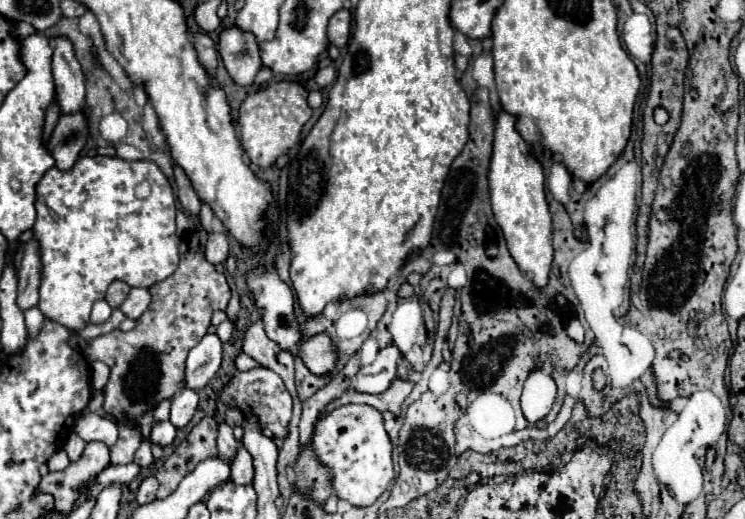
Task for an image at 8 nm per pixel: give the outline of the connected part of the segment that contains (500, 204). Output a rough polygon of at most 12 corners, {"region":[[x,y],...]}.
{"region":[[515,116],[495,120],[489,190],[513,260],[549,282],[545,176]]}

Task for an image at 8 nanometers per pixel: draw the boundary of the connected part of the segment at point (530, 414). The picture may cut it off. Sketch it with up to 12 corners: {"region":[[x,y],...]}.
{"region":[[543,368],[523,384],[521,410],[529,424],[543,420],[557,384]]}

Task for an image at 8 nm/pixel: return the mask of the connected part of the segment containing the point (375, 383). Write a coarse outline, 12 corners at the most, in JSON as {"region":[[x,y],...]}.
{"region":[[395,344],[379,350],[373,364],[359,368],[353,390],[385,392],[397,376]]}

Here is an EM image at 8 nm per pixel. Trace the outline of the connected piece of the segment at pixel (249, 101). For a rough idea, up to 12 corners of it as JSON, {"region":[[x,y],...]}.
{"region":[[283,80],[249,94],[239,140],[259,168],[297,144],[313,110]]}

